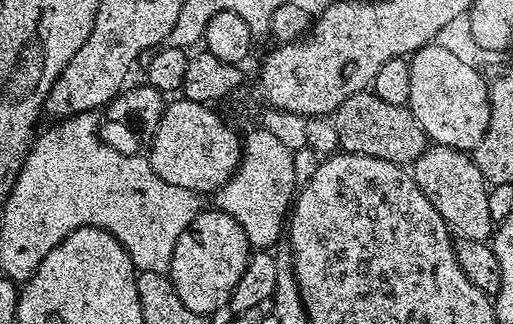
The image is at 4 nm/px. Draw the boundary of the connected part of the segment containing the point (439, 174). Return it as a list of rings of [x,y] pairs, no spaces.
[[[427,145],[424,153],[420,153],[412,165],[412,174],[416,185],[420,185],[420,193],[432,201],[432,209],[440,213],[442,220],[458,239],[485,243],[493,236],[496,224],[492,212],[488,210],[490,187],[484,173],[476,169],[473,158],[467,152]]]

